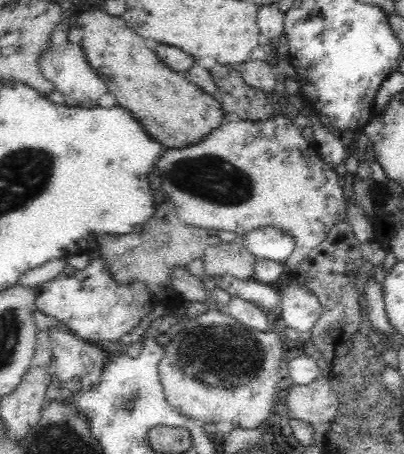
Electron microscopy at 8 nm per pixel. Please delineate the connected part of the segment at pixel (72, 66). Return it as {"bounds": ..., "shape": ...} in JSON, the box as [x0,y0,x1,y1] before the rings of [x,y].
{"bounds":[40,44,107,101],"shape":[[[79,44],[68,45],[67,50],[51,47],[41,53],[40,70],[63,95],[83,101],[97,101],[107,93],[105,83],[89,67]]]}

